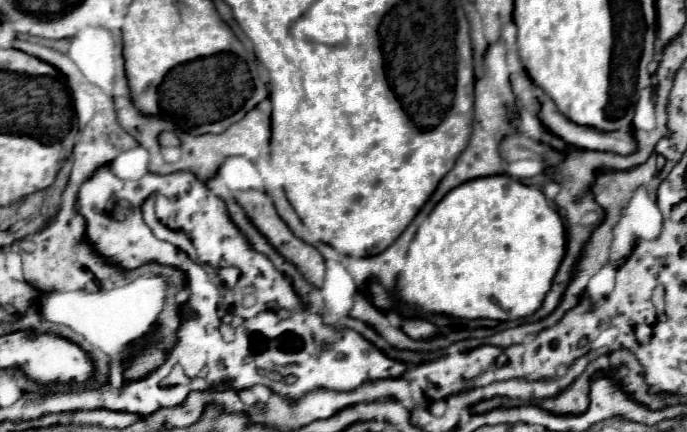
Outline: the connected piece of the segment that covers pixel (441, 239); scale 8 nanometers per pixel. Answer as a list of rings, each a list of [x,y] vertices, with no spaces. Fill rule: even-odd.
[[[497,175],[497,177],[483,177],[483,179],[473,179],[467,181],[459,187],[455,187],[453,191],[449,191],[431,211],[431,215],[423,221],[423,225],[419,227],[417,235],[415,235],[415,245],[413,249],[407,253],[405,257],[405,265],[399,273],[397,279],[397,293],[405,303],[411,303],[423,311],[431,311],[431,313],[445,313],[451,317],[461,317],[461,319],[497,319],[497,321],[513,321],[519,317],[527,317],[533,311],[539,309],[543,297],[547,295],[547,291],[551,289],[551,281],[557,273],[557,267],[561,263],[565,255],[565,227],[563,227],[563,219],[561,215],[551,207],[551,203],[547,201],[547,197],[535,189],[535,187],[527,187],[519,181],[513,181],[505,175]]]

